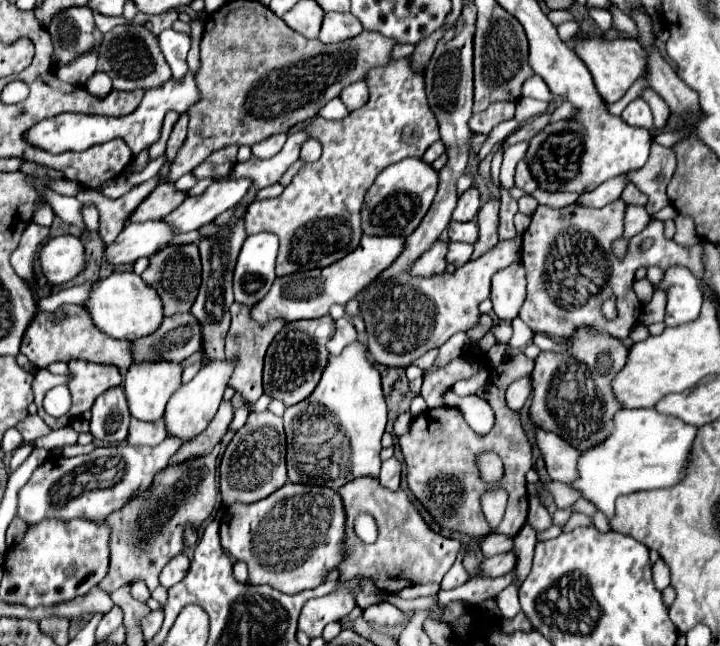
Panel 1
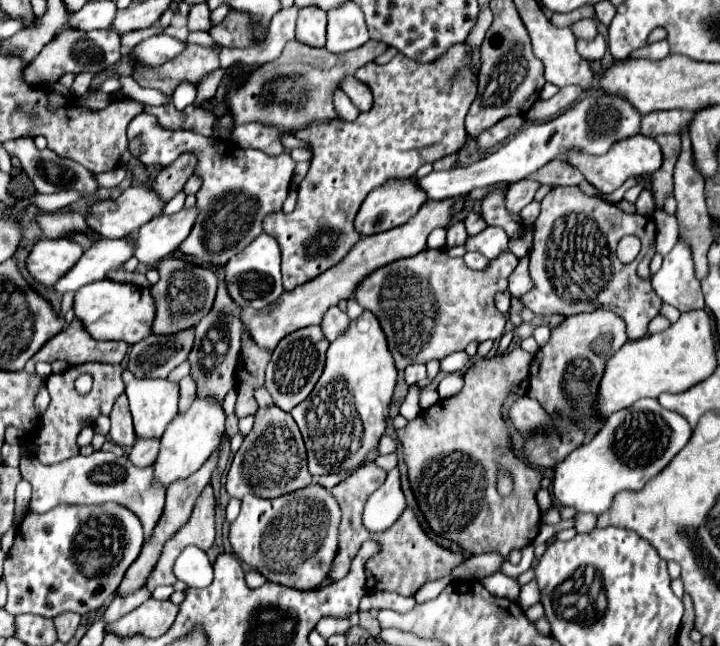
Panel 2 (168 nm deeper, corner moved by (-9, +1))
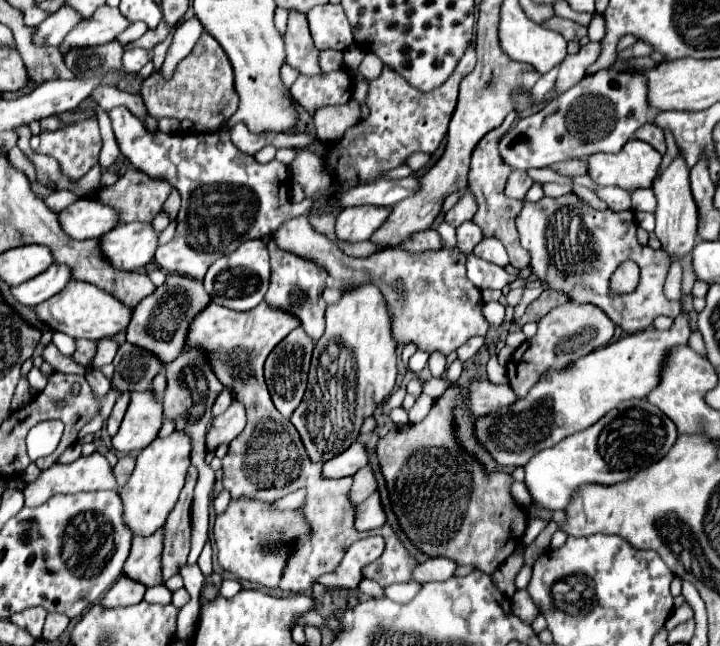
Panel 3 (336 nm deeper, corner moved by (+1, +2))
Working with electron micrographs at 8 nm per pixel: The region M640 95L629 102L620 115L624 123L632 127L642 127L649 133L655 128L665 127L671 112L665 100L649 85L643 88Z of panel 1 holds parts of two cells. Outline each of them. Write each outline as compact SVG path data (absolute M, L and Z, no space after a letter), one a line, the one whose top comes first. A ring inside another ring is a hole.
M649 85L643 88L640 95L640 98L643 98L651 107L655 127L658 129L665 127L671 112L665 100L655 90L651 89Z
M640 97L629 102L620 117L624 123L632 127L642 127L649 133L656 128L651 107L649 107L649 104Z

